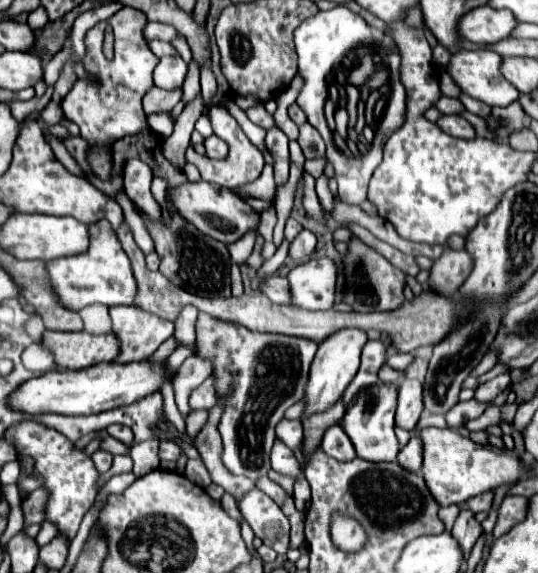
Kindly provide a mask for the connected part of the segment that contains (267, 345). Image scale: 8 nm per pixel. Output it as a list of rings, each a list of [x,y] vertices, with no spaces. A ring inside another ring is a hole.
[[[198,313],[196,355],[212,361],[216,397],[224,403],[218,431],[222,435],[222,461],[228,471],[258,479],[270,471],[274,427],[284,411],[304,397],[310,363],[318,343],[304,337],[250,331],[236,323],[224,323],[208,313]]]

